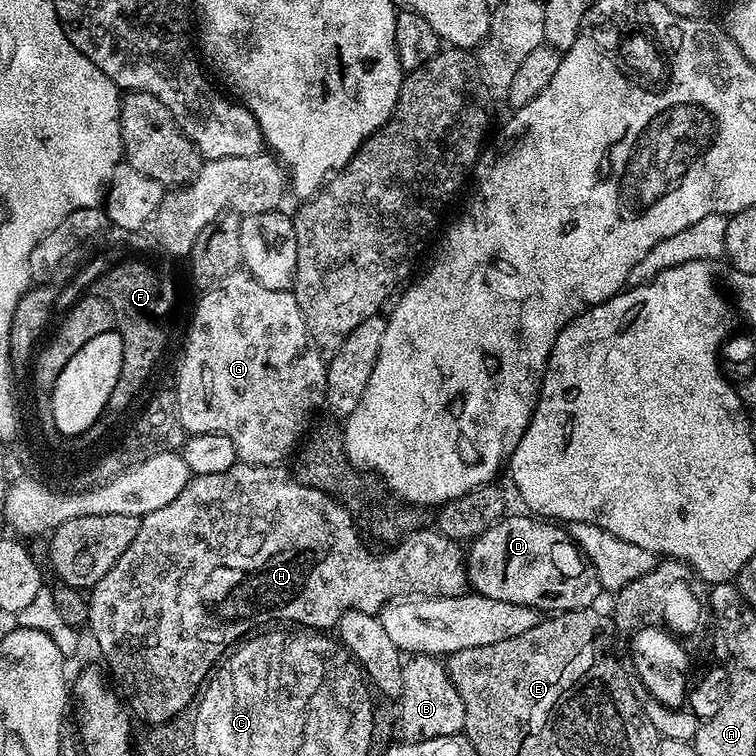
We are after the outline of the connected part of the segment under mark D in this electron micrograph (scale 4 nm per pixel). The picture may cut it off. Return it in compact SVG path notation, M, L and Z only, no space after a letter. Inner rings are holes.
M532 514L523 515L505 515L467 545L468 583L475 595L498 602L525 604L537 610L549 608L547 611L552 614L593 607L597 603L596 571L580 555L572 537L559 523ZM543 580L556 584L556 592L539 592Z

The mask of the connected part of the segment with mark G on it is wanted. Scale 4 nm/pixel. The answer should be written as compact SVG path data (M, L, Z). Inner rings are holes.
M237 270L226 274L226 278L218 281L214 287L203 289L199 295L200 301L197 302L196 309L192 312L192 325L189 326L188 337L184 340L184 357L181 358L180 369L176 372L176 394L174 394L176 417L180 419L185 433L226 434L226 438L234 442L237 457L245 464L279 465L288 455L287 460L293 455L294 449L305 435L304 427L307 426L308 419L315 414L319 404L321 407L325 403L324 389L328 373L325 357L320 349L309 340L302 310L298 310L296 296L290 290L270 290L262 286L262 282L255 280L247 270Z

